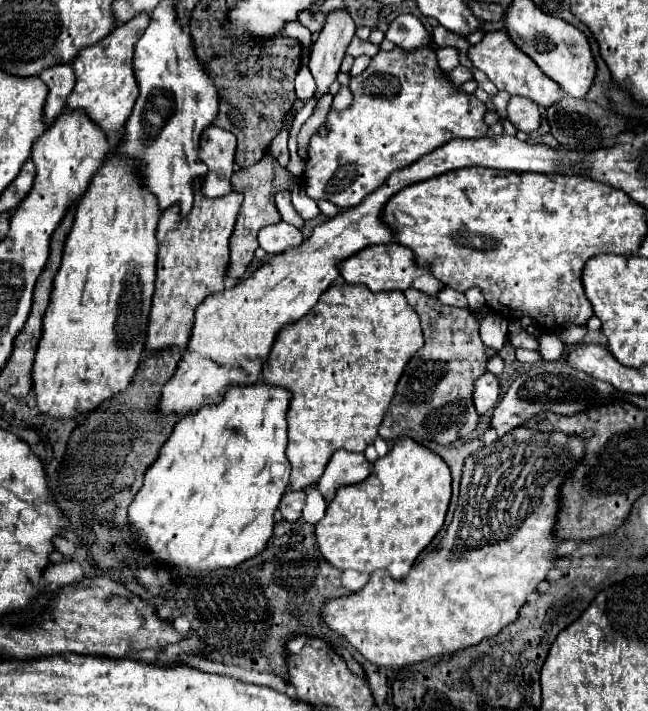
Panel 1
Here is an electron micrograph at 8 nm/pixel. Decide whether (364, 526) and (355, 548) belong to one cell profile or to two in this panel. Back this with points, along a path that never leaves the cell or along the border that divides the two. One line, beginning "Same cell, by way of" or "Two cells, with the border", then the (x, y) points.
Same cell, by way of (357, 536)

